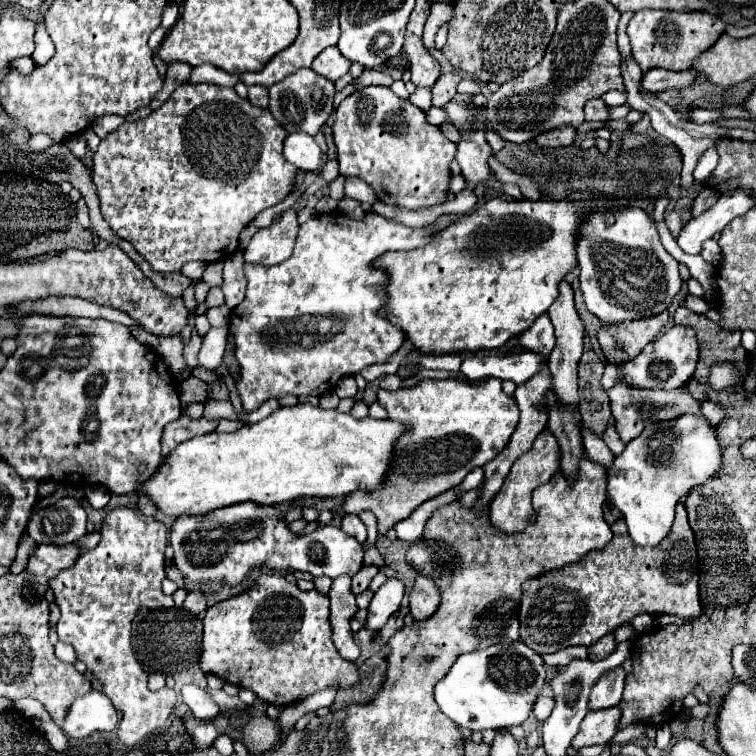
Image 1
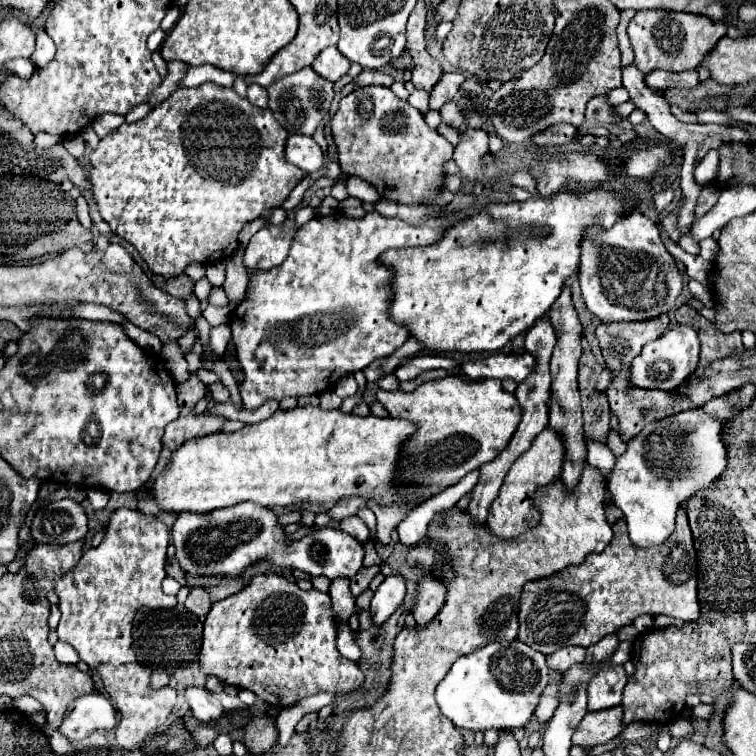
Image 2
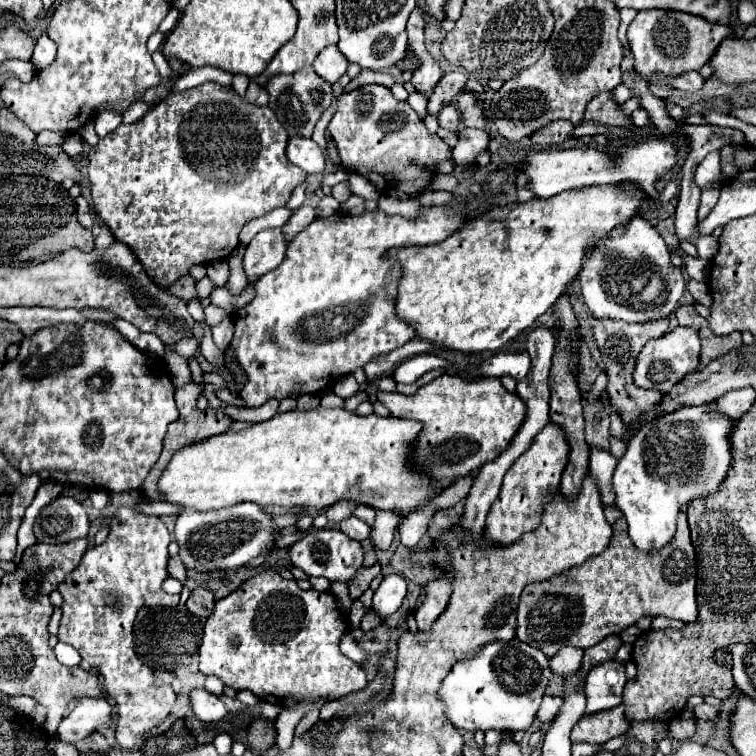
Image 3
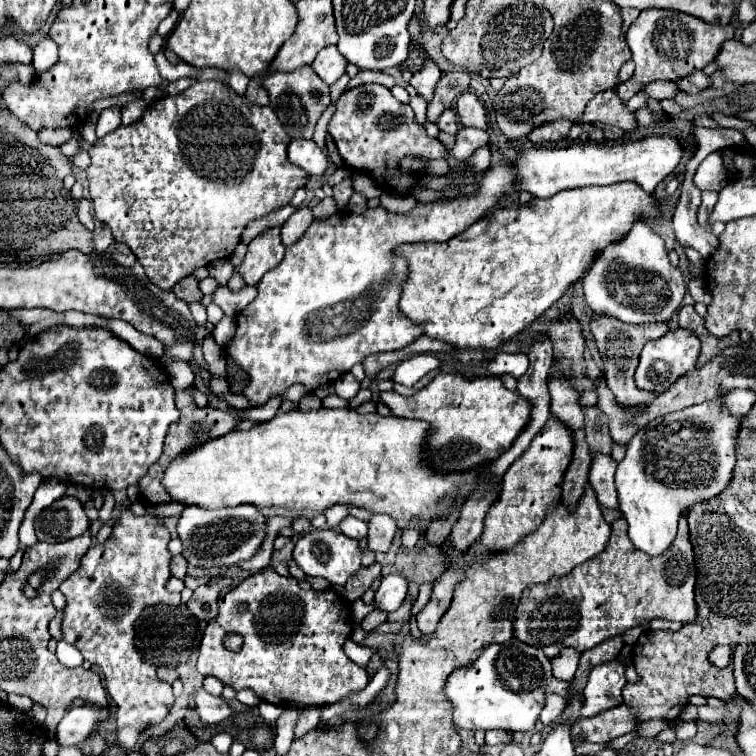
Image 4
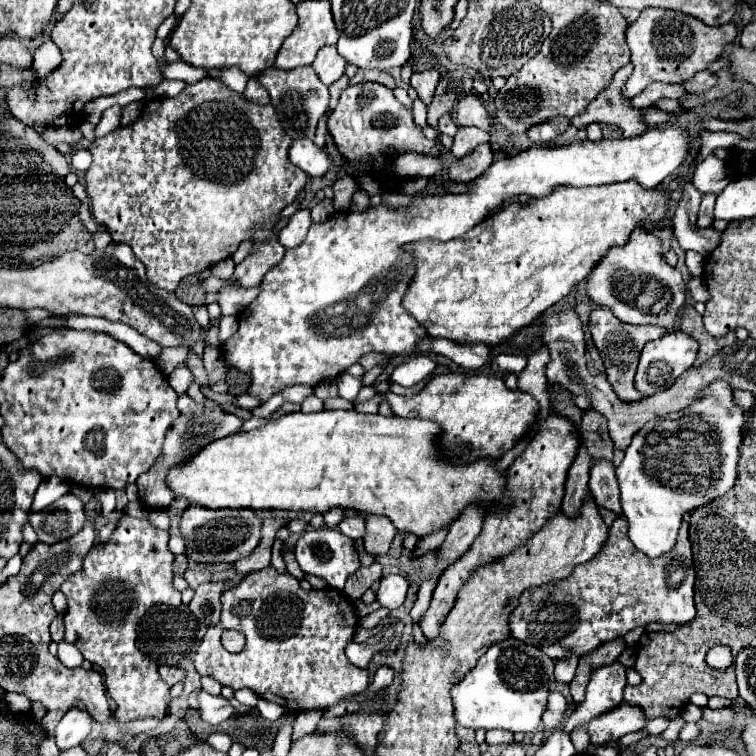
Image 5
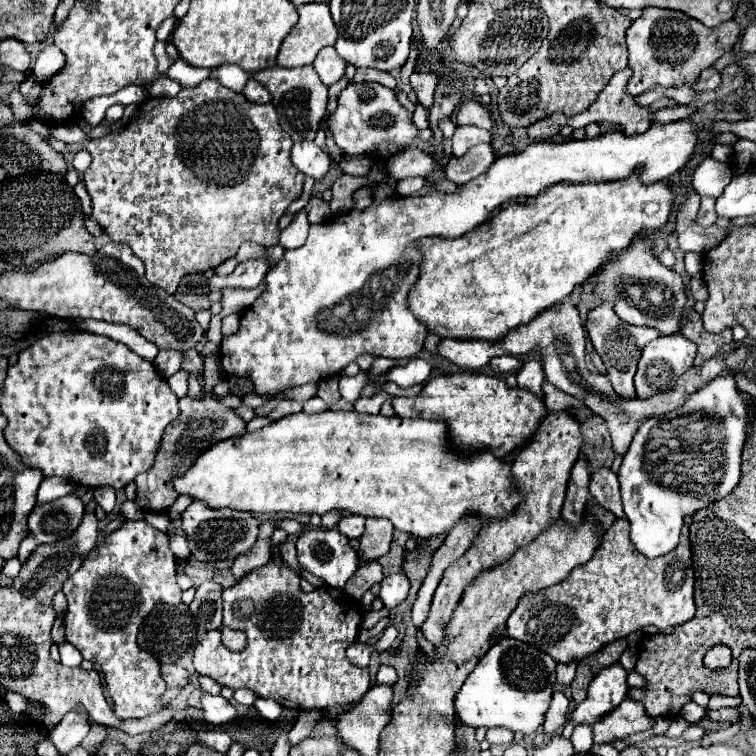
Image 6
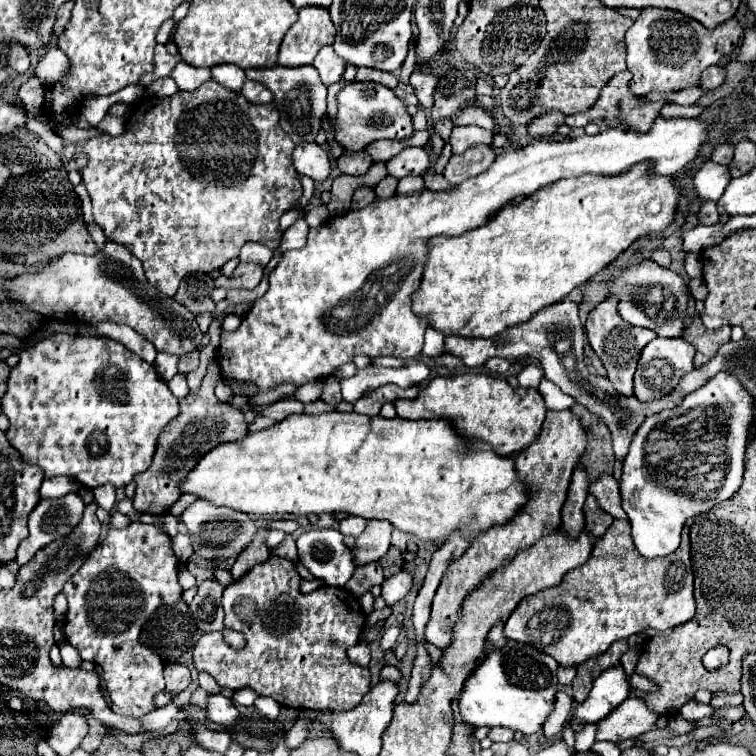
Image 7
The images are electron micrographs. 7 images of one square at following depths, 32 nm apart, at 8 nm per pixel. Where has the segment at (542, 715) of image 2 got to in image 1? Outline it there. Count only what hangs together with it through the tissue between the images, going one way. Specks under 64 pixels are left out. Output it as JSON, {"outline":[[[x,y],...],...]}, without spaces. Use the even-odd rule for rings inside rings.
{"outline":[[[540,696],[540,698],[538,698],[536,708],[534,708],[534,716],[538,718],[538,722],[544,722],[544,720],[550,716],[554,704],[556,704],[554,698],[548,698],[548,696]]]}

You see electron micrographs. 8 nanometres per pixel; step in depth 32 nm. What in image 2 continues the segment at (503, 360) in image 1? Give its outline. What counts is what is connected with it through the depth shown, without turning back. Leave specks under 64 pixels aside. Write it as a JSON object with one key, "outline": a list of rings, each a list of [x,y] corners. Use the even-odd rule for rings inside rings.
{"outline":[[[492,354],[482,360],[468,361],[462,365],[463,372],[473,380],[485,378],[512,378],[522,382],[534,368],[534,360],[524,354]]]}

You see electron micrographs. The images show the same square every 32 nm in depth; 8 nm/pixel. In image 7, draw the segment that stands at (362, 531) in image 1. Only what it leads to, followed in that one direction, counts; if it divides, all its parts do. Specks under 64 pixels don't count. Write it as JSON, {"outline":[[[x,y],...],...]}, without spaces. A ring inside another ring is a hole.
{"outline":[[[346,516],[344,520],[340,520],[340,532],[342,534],[348,534],[348,536],[360,536],[366,528],[366,520],[360,518],[360,516]]]}

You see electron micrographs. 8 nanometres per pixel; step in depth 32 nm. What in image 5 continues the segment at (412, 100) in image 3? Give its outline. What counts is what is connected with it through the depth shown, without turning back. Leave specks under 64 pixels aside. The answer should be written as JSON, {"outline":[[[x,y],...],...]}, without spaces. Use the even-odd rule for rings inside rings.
{"outline":[[[414,100],[412,102],[412,112],[414,112],[414,122],[420,126],[420,128],[424,128],[426,126],[426,106],[422,104],[422,100]]]}

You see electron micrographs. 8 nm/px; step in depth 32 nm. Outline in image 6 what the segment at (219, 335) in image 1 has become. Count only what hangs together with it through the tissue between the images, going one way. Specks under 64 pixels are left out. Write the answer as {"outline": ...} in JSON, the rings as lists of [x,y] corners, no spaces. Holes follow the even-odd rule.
{"outline":[[[230,314],[222,320],[222,334],[228,336],[228,334],[234,334],[238,330],[238,324],[240,324],[240,316],[238,314]]]}

